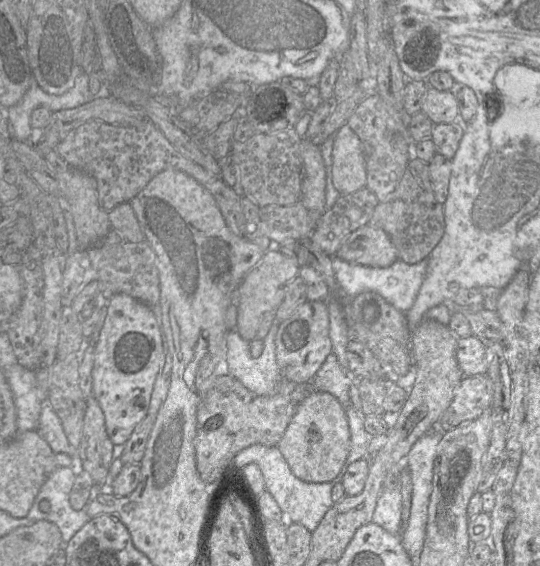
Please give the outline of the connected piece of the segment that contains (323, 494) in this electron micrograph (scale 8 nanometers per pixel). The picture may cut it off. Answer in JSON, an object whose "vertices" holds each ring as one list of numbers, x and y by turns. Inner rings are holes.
{"vertices":[[260,444,249,446,238,452,233,461,236,471,242,471,242,468,250,463,258,465,264,478,266,491,274,497,285,514,286,520,302,524,311,532,316,529,326,512,334,504,332,488,336,483,310,483,297,478,277,446]]}

